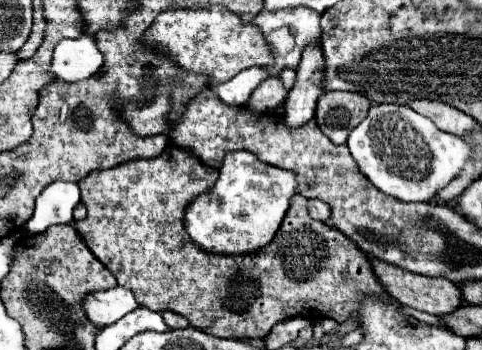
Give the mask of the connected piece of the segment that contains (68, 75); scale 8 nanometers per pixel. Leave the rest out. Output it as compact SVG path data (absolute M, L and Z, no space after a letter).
M93 34L65 38L53 50L51 72L57 80L79 82L93 76L103 66L103 56Z

